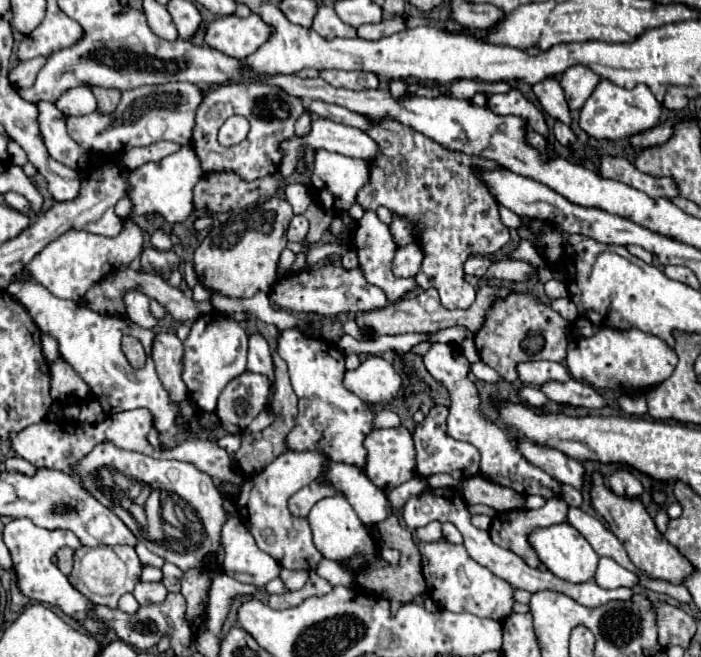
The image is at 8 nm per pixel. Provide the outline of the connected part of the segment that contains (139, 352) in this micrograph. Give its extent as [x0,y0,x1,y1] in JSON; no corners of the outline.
[121,335,146,369]

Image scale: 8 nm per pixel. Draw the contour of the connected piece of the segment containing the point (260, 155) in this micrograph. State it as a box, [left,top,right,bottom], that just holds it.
[192,82,306,182]

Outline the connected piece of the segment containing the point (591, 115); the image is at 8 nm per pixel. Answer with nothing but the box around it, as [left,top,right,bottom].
[580,80,660,140]

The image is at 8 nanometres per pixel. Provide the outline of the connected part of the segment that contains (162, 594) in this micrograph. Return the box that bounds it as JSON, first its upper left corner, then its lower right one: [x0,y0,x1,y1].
[132,582,168,604]

